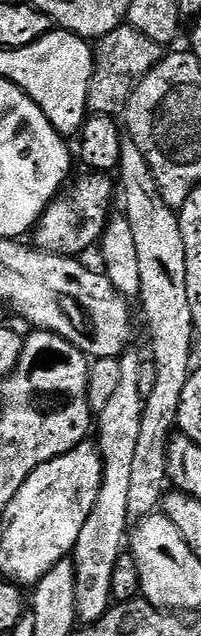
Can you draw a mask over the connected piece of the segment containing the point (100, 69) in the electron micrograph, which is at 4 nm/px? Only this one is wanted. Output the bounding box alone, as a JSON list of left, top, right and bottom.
[88,23,166,116]

